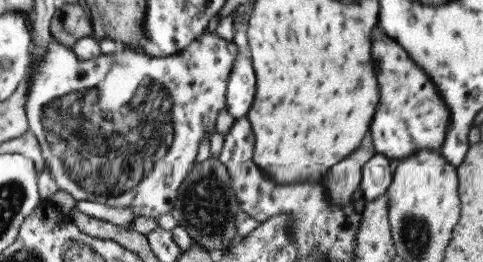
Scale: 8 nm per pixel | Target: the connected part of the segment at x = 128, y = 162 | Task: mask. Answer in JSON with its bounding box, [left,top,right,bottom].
[25,30,236,218]

